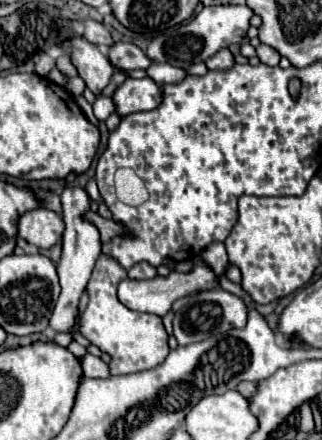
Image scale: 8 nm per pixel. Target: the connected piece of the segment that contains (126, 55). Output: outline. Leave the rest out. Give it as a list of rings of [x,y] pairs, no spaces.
[[[114,43],[110,49],[110,61],[114,67],[132,71],[132,69],[148,69],[154,61],[132,43]]]

